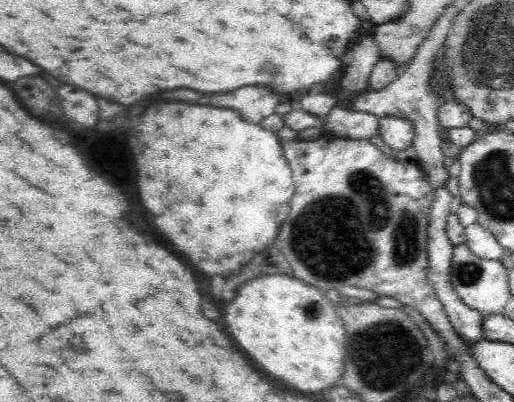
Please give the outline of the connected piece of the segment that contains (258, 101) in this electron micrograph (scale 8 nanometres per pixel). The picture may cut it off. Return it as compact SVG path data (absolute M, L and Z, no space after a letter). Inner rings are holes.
M244 86L240 90L230 90L226 94L206 94L206 102L218 108L238 110L248 122L260 122L280 104L268 88L262 86Z

